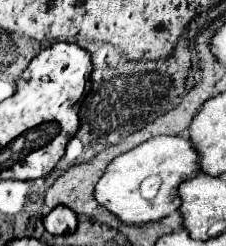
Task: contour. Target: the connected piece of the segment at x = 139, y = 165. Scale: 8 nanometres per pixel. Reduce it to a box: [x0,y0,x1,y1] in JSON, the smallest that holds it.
[93,135,199,225]

